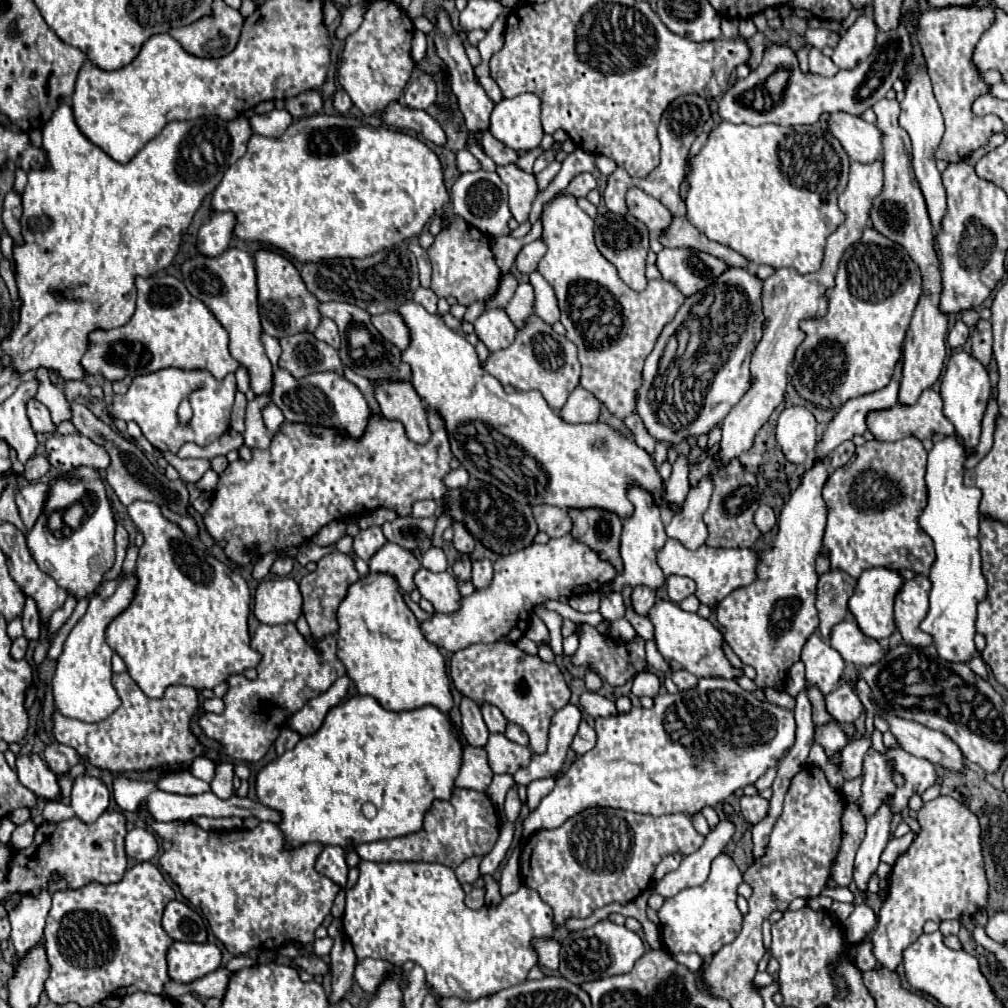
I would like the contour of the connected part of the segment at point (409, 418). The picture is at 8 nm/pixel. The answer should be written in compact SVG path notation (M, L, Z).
M377 379L373 389L381 413L387 419L403 421L407 437L411 441L427 443L431 433L425 415L425 403L419 399L411 383L401 379Z

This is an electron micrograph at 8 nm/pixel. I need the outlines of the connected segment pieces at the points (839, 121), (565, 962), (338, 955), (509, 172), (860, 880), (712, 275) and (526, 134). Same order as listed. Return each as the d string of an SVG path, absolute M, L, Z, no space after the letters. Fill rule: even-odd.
M831 113L827 127L837 137L853 161L873 163L881 157L881 131L851 113Z
M599 921L597 925L585 929L567 933L567 937L561 941L561 963L559 973L575 983L581 985L585 981L595 981L611 975L623 975L629 973L635 965L635 961L645 953L643 941L637 933L629 931L623 925L615 925L611 921Z
M339 935L331 949L331 975L333 975L331 995L329 995L331 1005L337 1005L351 989L355 965L357 965L357 959L355 959L351 941L347 939L347 935Z
M515 163L497 167L497 173L503 179L503 183L507 183L507 187L509 187L509 209L511 209L515 221L517 223L527 221L527 217L531 213L531 205L537 197L535 177L525 173L523 169L519 169Z
M885 801L875 811L875 815L867 819L867 833L859 845L855 859L855 883L859 891L867 889L867 881L879 865L879 857L891 835L891 819L893 819L893 811L889 801Z
M663 249L657 253L657 269L663 279L673 283L685 297L709 287L727 265L703 251L695 249Z
M523 93L513 99L503 99L491 113L489 133L507 147L527 153L541 145L541 99L533 93Z

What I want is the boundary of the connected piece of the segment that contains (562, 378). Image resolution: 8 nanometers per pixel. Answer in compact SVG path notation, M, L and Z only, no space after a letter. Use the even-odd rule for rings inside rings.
M533 315L527 321L525 329L517 331L515 341L507 349L491 353L491 357L487 359L487 363L483 363L483 367L503 385L511 385L519 391L539 389L555 411L561 411L569 393L579 385L581 375L575 345L557 333L553 335L553 329L545 325L537 315Z

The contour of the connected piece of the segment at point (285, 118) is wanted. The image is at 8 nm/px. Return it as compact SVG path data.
M281 109L281 111L271 111L271 113L263 113L263 115L251 115L249 117L249 125L253 129L255 135L265 135L265 137L279 137L283 135L283 131L291 125L293 117Z

